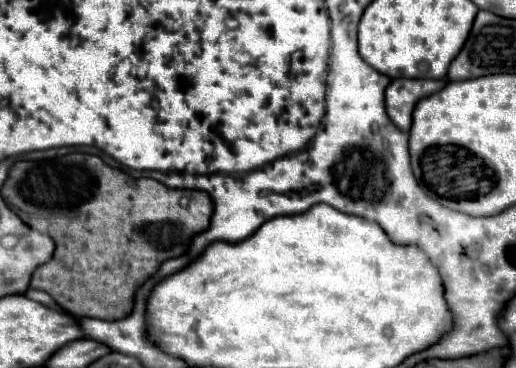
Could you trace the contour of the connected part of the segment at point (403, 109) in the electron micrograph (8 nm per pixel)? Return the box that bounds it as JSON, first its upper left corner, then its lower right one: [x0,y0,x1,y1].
[386,78,448,132]

